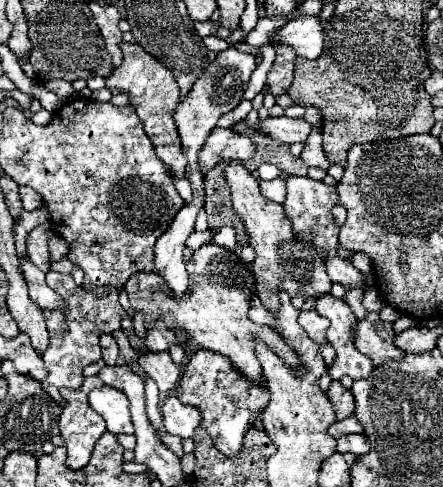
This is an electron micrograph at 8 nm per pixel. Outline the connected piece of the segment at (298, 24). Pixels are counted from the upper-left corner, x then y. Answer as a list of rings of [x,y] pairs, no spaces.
[[[300,16],[290,20],[286,26],[278,28],[270,36],[270,44],[288,44],[302,58],[318,58],[324,48],[324,28],[318,16]]]

